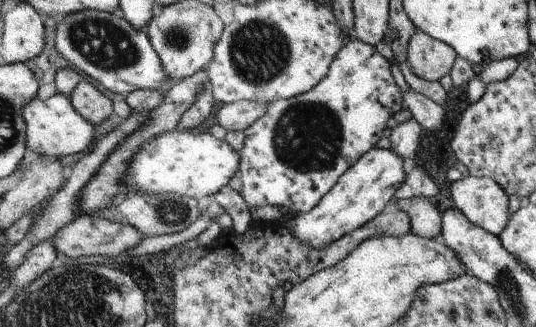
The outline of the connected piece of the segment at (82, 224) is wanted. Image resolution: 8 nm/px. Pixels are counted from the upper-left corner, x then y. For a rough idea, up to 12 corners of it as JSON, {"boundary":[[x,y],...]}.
{"boundary":[[80,215],[53,237],[57,253],[116,257],[143,235],[130,224]]}

